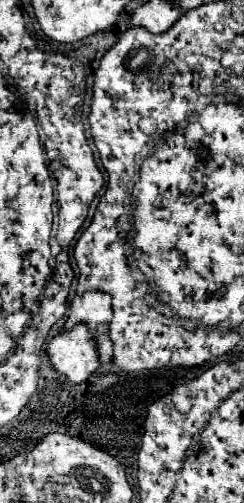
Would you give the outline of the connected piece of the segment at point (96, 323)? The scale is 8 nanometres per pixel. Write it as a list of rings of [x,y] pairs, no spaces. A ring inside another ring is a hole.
[[[89,292],[87,296],[75,296],[69,308],[63,332],[73,330],[77,324],[85,324],[97,344],[97,354],[101,364],[111,360],[111,340],[107,340],[107,324],[111,322],[111,296],[105,292]]]

